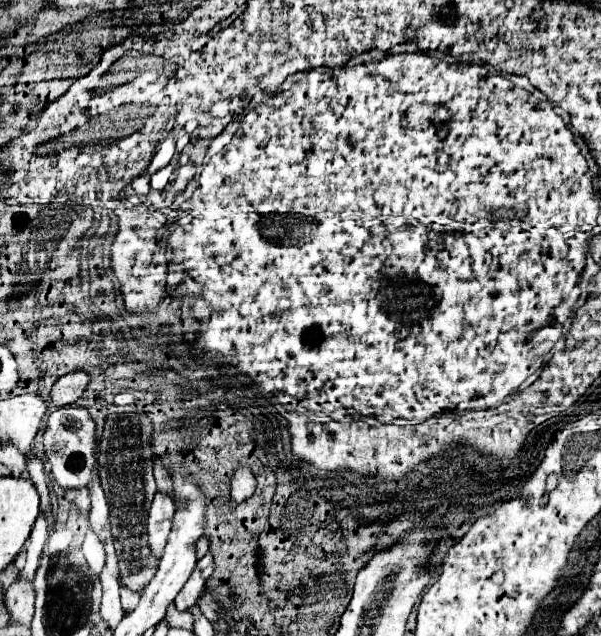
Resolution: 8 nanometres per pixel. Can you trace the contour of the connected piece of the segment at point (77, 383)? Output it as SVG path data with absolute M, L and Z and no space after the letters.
M71 371L63 377L57 379L57 383L53 385L51 391L51 403L53 405L67 405L67 403L75 403L83 391L89 385L89 375L85 371Z

